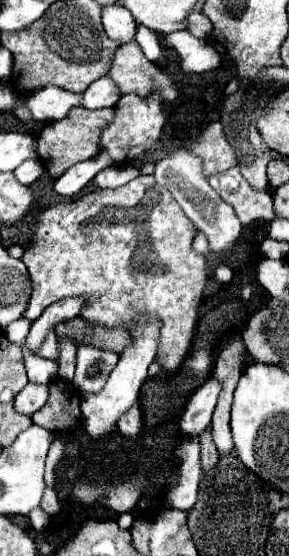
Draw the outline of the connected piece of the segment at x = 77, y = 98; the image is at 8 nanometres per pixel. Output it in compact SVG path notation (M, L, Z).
M43 87L33 95L17 97L17 101L29 107L35 119L51 123L51 121L63 119L73 107L81 107L83 95L61 91L59 87Z

